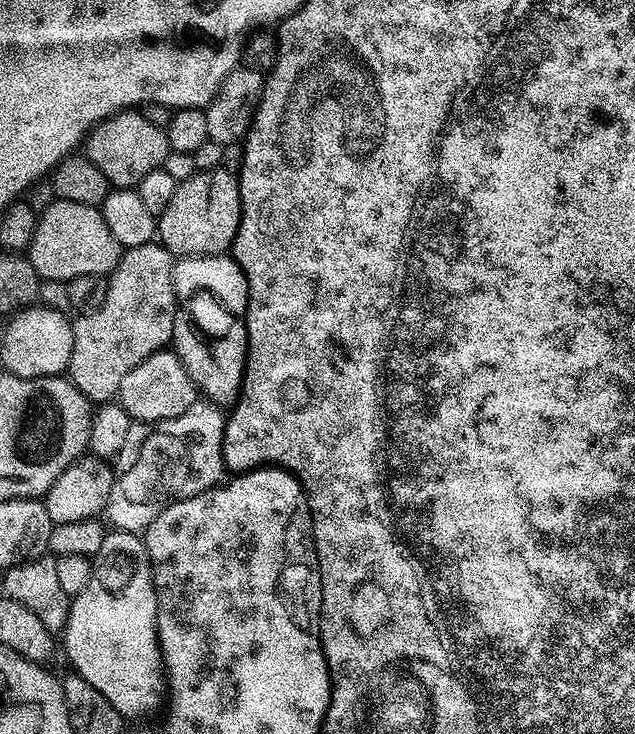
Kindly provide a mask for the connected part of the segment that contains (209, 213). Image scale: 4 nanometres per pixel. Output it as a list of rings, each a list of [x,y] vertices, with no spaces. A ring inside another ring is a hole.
[[[208,168],[205,170],[197,170],[190,178],[179,181],[174,190],[174,198],[170,198],[170,206],[166,206],[166,210],[158,217],[158,240],[164,245],[165,250],[174,258],[194,257],[194,256],[214,256],[220,253],[227,253],[232,247],[236,231],[240,225],[240,181],[235,171],[227,172],[224,168]]]

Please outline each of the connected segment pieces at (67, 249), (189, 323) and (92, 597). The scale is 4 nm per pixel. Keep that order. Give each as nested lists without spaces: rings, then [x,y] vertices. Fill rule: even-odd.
[[[53,199],[52,205],[36,217],[34,238],[29,242],[26,255],[41,280],[65,282],[83,276],[107,277],[116,268],[122,255],[118,238],[110,234],[106,218],[99,208],[82,206],[82,202]]]
[[[212,298],[193,299],[190,306],[192,309],[184,306],[177,311],[171,347],[182,362],[186,374],[190,374],[196,384],[197,393],[205,401],[217,406],[235,405],[240,399],[244,363],[248,353],[248,329],[245,321],[236,318],[232,320],[233,324],[228,324],[227,315],[212,316],[212,311],[218,308],[216,300]]]
[[[108,530],[105,531],[104,537],[102,538],[102,546],[98,550],[98,554],[91,561],[91,564],[92,573],[88,576],[88,585],[77,596],[75,593],[74,599],[70,604],[68,625],[66,625],[62,633],[64,652],[68,655],[69,662],[76,667],[76,670],[74,670],[75,675],[86,678],[86,682],[90,682],[90,686],[94,686],[94,690],[102,690],[102,694],[106,694],[108,701],[116,707],[121,716],[125,718],[144,716],[147,712],[154,711],[159,702],[161,705],[162,693],[166,688],[160,658],[160,643],[156,638],[156,611],[158,610],[158,602],[156,601],[156,591],[152,585],[152,564],[148,561],[148,551],[146,550],[143,539],[137,533]]]

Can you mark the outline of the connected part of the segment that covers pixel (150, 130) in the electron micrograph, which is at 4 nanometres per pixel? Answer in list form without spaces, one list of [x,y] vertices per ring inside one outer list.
[[[121,110],[106,117],[91,128],[82,144],[83,155],[106,174],[112,188],[135,189],[150,170],[163,165],[169,151],[167,131],[146,122],[139,110]]]

